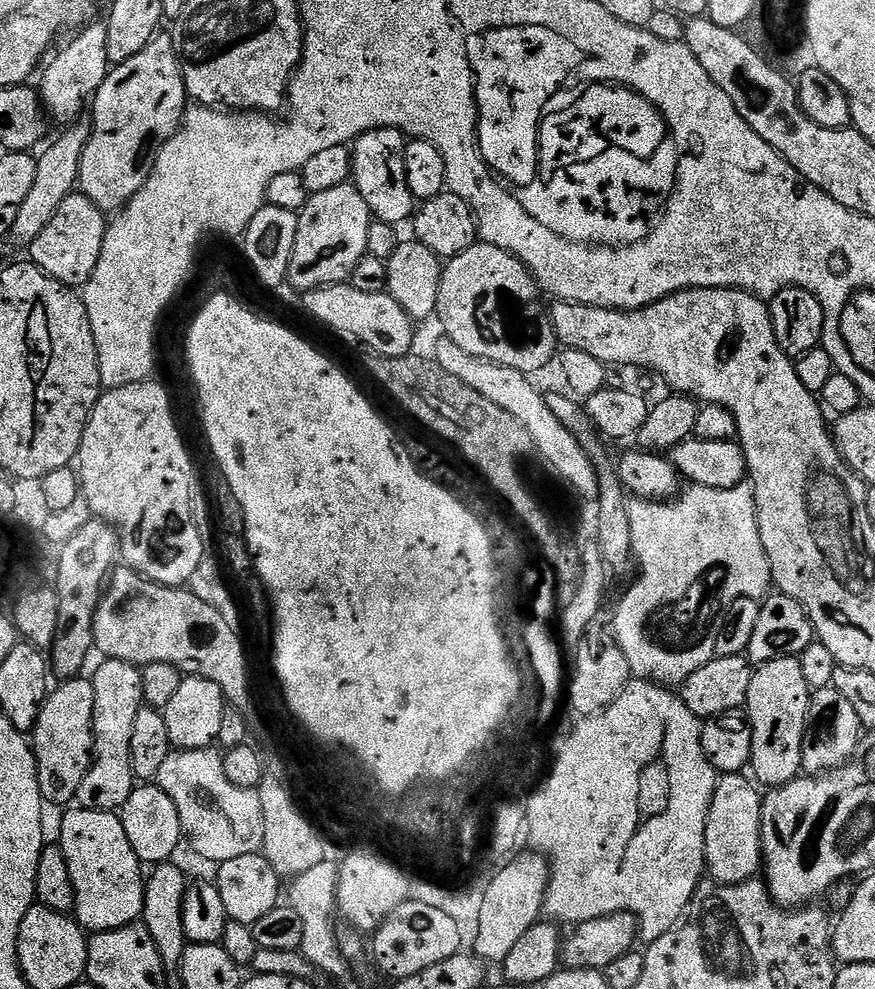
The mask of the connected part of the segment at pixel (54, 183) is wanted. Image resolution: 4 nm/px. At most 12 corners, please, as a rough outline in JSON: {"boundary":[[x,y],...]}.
{"boundary":[[80,118],[44,153],[14,218],[27,249],[77,191],[92,125]]}

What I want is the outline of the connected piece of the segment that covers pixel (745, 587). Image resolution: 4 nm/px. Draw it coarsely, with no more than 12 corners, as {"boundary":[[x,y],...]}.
{"boundary":[[751,483],[632,498],[614,635],[683,685],[772,567]]}

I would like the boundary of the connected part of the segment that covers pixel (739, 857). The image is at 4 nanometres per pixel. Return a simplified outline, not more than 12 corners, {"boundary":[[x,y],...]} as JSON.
{"boundary":[[717,779],[704,835],[715,883],[761,871],[761,789]]}

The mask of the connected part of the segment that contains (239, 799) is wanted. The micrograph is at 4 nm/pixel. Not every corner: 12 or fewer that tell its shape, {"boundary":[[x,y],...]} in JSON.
{"boundary":[[215,747],[174,750],[155,783],[183,839],[219,866],[260,852],[257,789]]}

